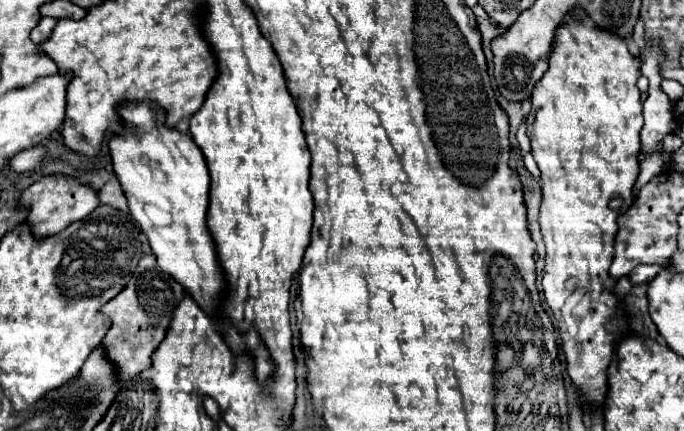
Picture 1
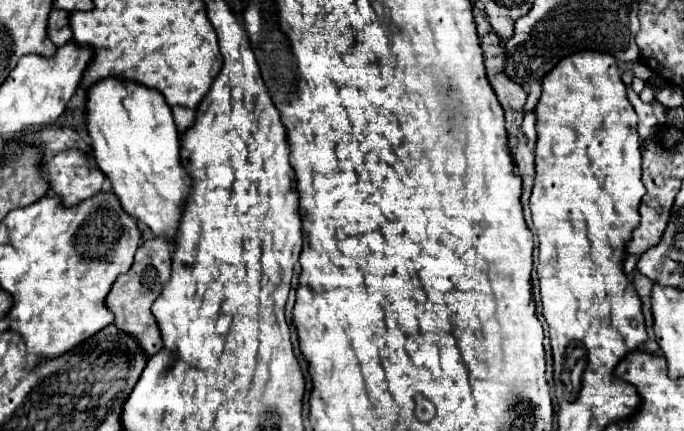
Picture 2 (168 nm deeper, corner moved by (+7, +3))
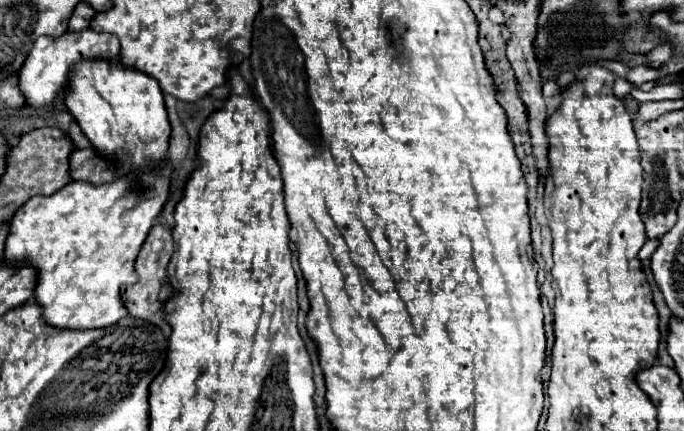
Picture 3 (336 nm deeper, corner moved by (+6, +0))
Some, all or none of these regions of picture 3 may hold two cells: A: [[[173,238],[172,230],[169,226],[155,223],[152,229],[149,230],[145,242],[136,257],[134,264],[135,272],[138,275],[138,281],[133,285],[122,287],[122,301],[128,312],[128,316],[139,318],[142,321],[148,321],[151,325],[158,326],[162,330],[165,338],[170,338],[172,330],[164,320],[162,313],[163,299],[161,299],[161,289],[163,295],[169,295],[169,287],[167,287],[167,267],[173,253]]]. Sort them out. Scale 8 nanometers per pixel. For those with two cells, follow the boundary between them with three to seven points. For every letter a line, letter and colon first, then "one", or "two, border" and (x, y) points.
A: one

